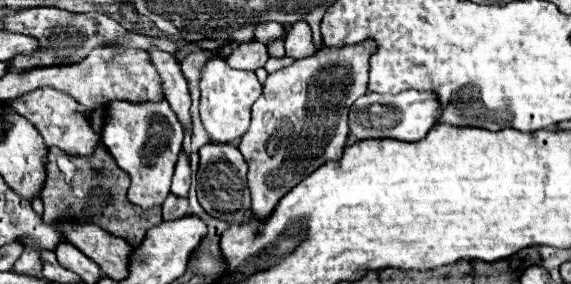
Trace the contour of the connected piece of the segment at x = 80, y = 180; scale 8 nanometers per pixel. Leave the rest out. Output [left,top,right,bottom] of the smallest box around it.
[42,148,162,246]

